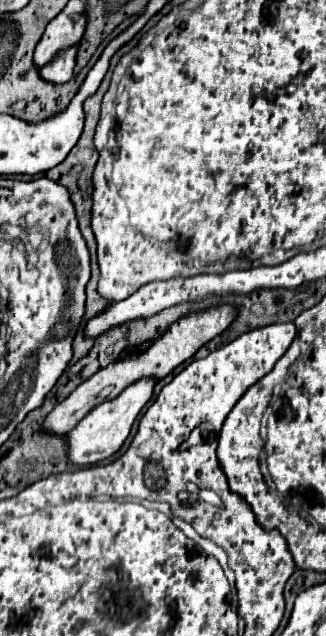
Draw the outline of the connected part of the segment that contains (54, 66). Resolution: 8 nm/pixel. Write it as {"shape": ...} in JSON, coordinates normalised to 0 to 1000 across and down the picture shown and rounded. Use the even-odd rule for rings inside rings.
{"shape":[[[227,69],[227,72],[184,79],[147,101],[135,101],[123,107],[129,119],[153,129],[209,129],[227,119],[239,75],[245,75],[245,69]]]}

